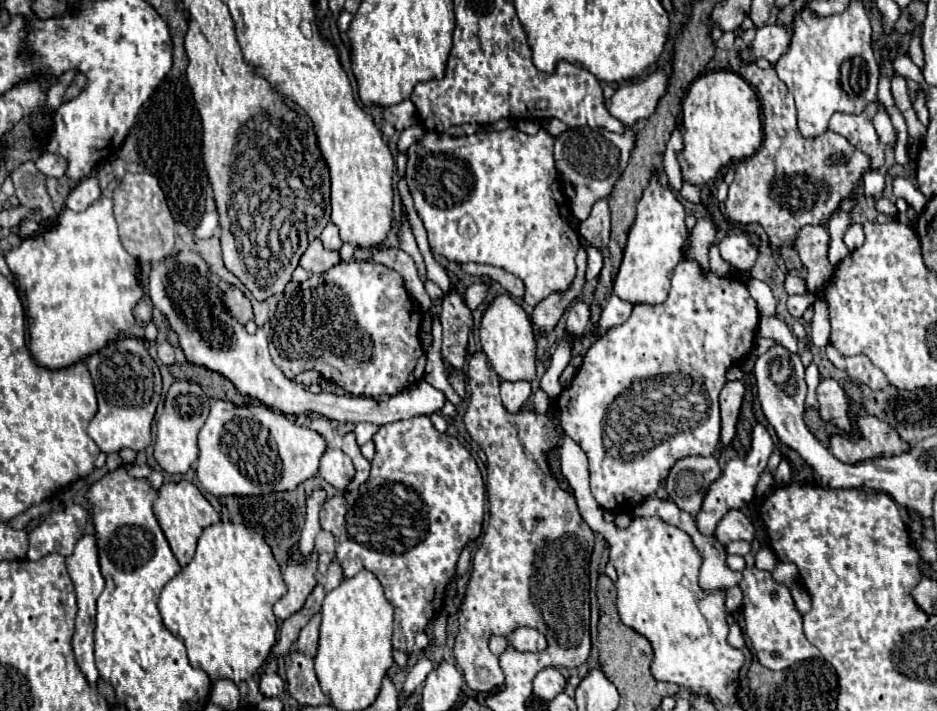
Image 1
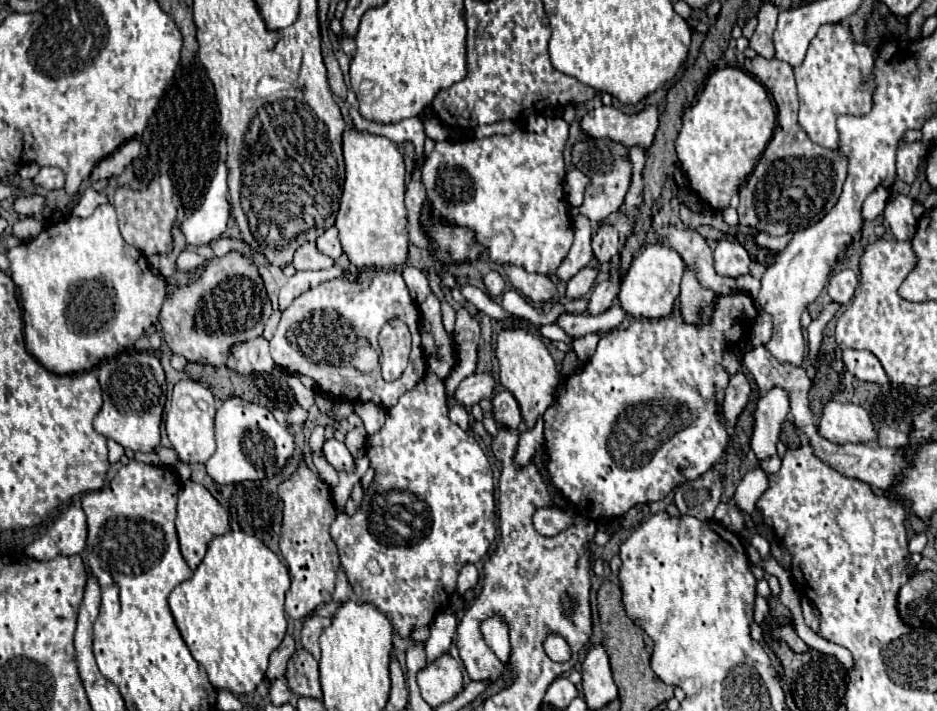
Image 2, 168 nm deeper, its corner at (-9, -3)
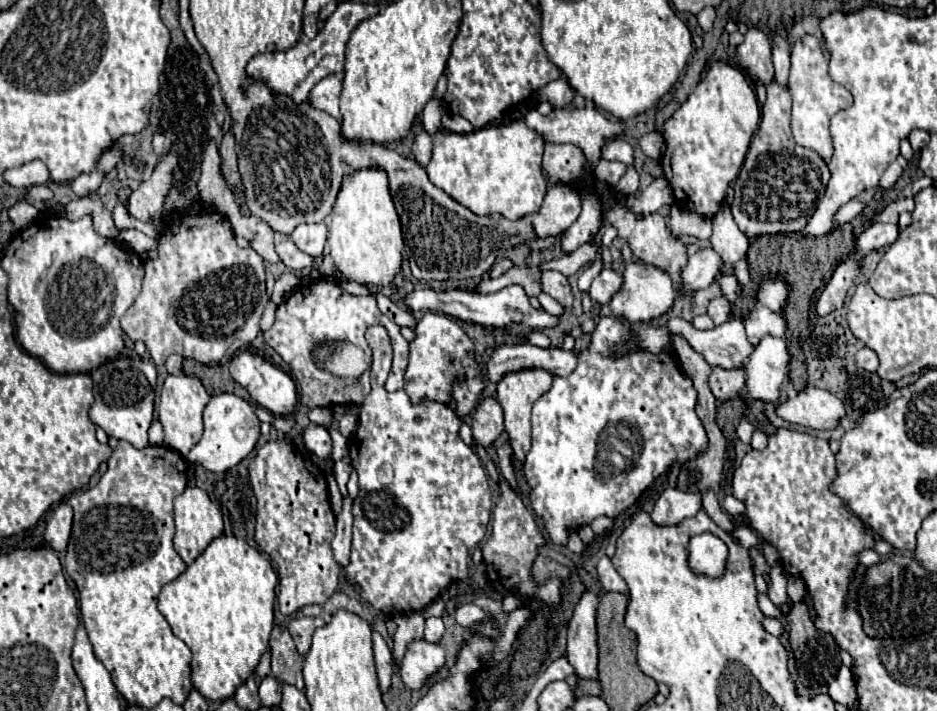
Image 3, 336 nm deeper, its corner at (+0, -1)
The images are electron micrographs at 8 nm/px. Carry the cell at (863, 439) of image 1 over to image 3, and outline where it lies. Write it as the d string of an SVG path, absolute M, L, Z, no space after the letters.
M807 386L797 396L779 402L775 406L775 414L793 424L815 430L829 430L835 428L845 416L845 406L835 394Z

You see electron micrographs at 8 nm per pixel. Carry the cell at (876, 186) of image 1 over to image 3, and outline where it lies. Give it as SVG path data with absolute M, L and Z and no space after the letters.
M849 200L845 206L841 206L841 208L835 212L833 224L835 224L835 226L841 226L841 224L845 224L845 222L851 222L857 214L863 212L863 208L865 208L865 204L861 204L859 200Z

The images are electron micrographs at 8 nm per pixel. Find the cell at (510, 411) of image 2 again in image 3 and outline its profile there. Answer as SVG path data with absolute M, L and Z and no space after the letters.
M485 398L473 414L473 436L479 446L489 448L503 432L503 410L495 398Z

